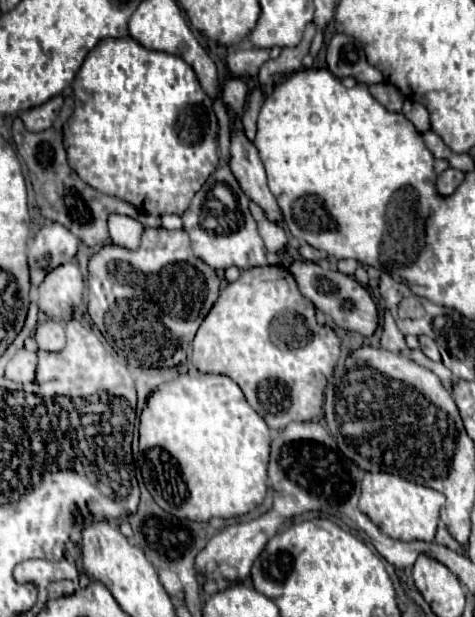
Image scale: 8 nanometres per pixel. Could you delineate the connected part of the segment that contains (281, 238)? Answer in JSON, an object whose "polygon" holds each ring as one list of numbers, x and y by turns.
{"polygon":[[251,204,251,214,253,214,253,218,255,218,257,226,259,226,259,234,261,234,263,242,265,242,267,252,277,252,281,246,287,244,285,228,279,222,271,222,265,216,265,212,255,204]]}

